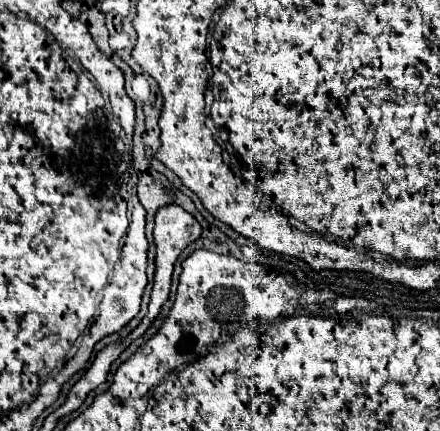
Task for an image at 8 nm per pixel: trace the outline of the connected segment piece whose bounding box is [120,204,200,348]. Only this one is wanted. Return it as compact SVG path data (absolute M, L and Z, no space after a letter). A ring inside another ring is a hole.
M170 204L162 210L158 210L156 214L156 226L154 226L154 242L156 242L156 274L154 274L154 288L152 288L152 298L150 298L150 308L148 308L148 314L144 316L144 320L140 322L140 326L120 344L122 348L128 346L132 340L140 338L148 328L150 324L154 322L154 318L160 314L160 308L164 306L164 302L168 300L170 296L170 276L172 276L172 268L174 268L174 262L176 258L182 254L182 250L192 244L196 238L200 236L200 224L196 222L196 218L192 214L188 214L184 208L176 206L176 204Z

